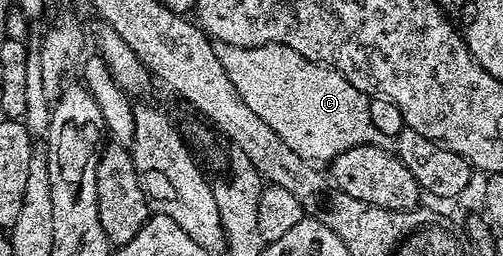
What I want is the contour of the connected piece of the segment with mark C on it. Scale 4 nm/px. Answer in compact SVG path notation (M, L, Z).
M219 44L217 51L221 66L225 66L225 74L229 74L237 94L241 94L249 110L253 110L257 118L264 120L283 139L285 146L289 146L289 150L301 154L306 160L330 162L350 148L384 143L385 137L381 130L377 130L377 126L373 126L373 118L369 116L371 100L334 68L314 64L312 60L297 54L297 50L289 50L289 46L284 44L262 44L256 48Z

